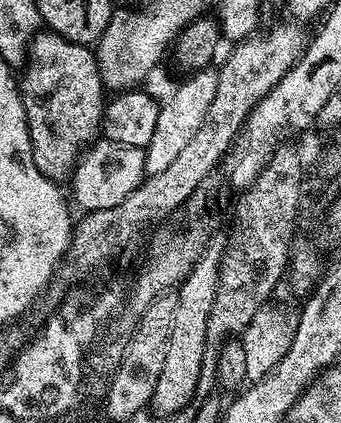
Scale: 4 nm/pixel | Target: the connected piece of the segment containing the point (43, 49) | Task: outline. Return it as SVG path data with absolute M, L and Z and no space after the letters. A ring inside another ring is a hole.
M41 30L28 46L28 59L22 71L18 87L26 110L34 166L47 180L71 181L77 160L96 143L104 122L106 89L95 51L87 44L70 42L56 32Z

